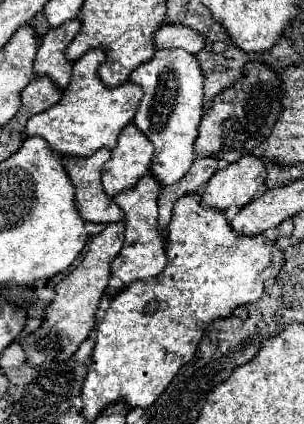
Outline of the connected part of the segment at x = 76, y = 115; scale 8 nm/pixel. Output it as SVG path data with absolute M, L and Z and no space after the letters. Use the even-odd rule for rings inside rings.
M101 47L87 51L81 59L73 63L73 77L67 89L63 91L63 97L57 105L49 107L43 113L37 113L29 119L25 137L39 135L47 139L49 147L53 151L59 151L63 155L79 155L89 157L101 147L113 149L117 145L117 137L125 125L129 125L135 117L137 105L143 97L143 89L131 81L119 85L119 87L107 87L99 79L99 65L105 61L105 51Z

